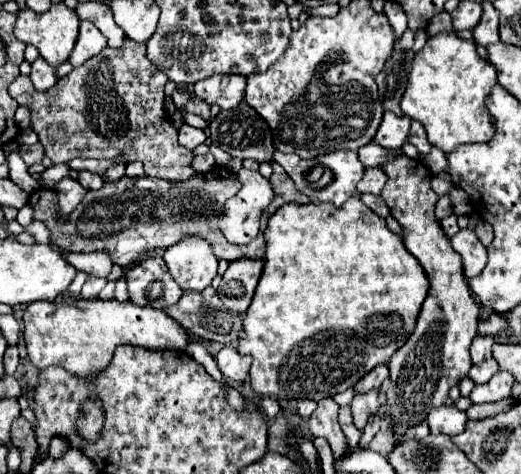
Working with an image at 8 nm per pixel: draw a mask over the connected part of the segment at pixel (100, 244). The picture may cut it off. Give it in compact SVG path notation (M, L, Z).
M271 162L273 174L271 184L275 190L275 200L261 218L261 232L251 244L231 244L223 238L217 218L221 218L221 206L239 192L239 180L229 168L213 168L205 174L195 174L189 182L165 182L163 178L129 178L123 176L115 182L105 182L101 190L89 190L85 198L79 202L75 212L69 216L67 222L61 222L57 216L57 194L51 188L39 188L29 196L29 202L35 210L33 218L41 220L47 230L51 232L51 244L63 252L107 252L113 264L121 268L129 268L133 262L141 260L147 252L169 248L181 238L187 236L201 236L207 240L217 258L225 258L229 262L239 258L263 258L265 254L265 226L271 214L281 208L283 204L297 202L309 204L311 198L301 194L289 174L277 164Z

